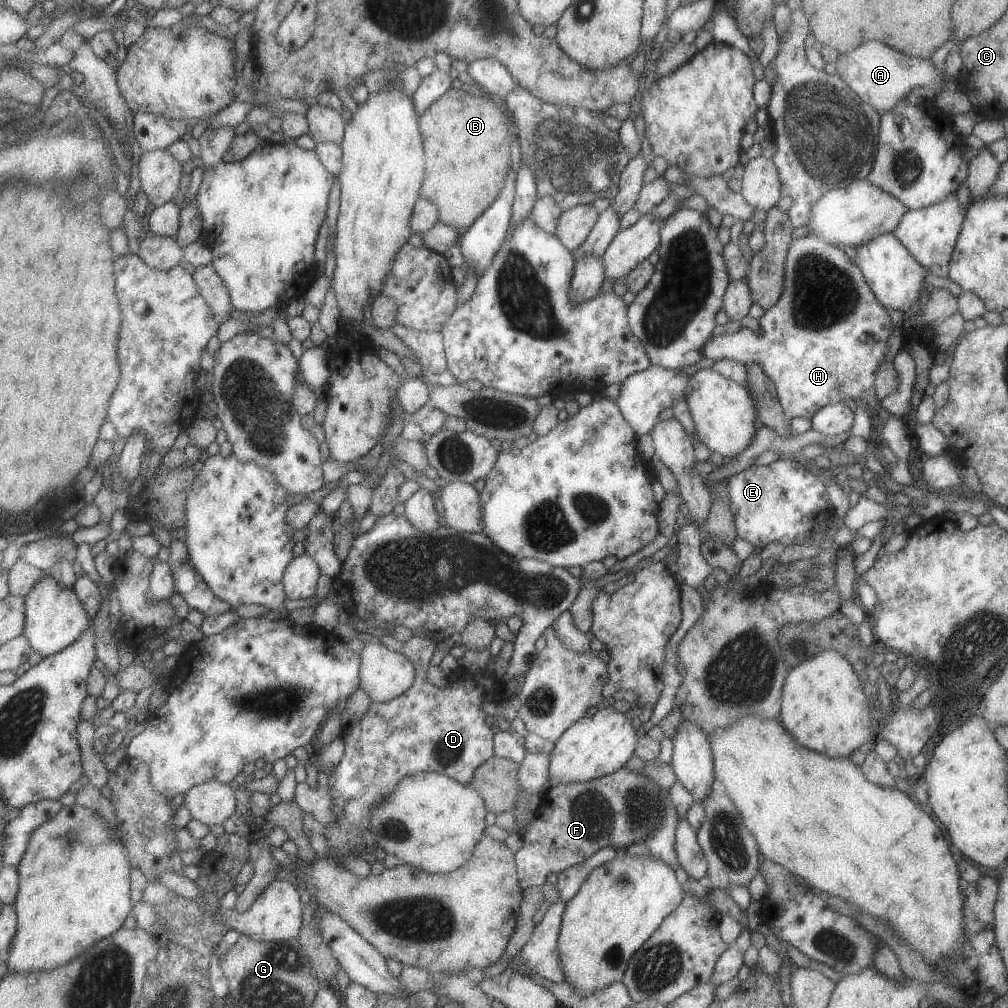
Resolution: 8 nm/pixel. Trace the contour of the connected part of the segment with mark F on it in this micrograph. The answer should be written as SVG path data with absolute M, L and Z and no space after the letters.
M626 766L611 774L580 783L552 783L543 791L538 807L532 812L532 819L526 831L521 834L522 846L514 853L516 875L521 889L541 886L549 872L559 874L570 866L581 864L594 852L605 847L627 848L633 843L646 839L660 826L664 814L660 786L649 780L643 773Z

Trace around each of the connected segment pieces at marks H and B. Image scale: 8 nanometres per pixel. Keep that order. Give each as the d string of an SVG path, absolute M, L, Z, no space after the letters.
M796 233L786 250L783 290L772 307L757 319L758 331L741 327L734 333L725 333L709 339L701 347L702 356L709 360L735 359L744 365L762 366L764 375L776 390L776 399L784 415L810 419L820 408L843 400L854 400L867 405L873 413L879 407L875 397L875 371L887 354L887 340L894 326L885 309L864 282L859 267L849 261L837 247L820 238Z
M453 87L418 116L425 160L419 196L435 204L439 223L462 233L498 197L510 171L512 136L508 121L501 103L493 97L475 96Z

